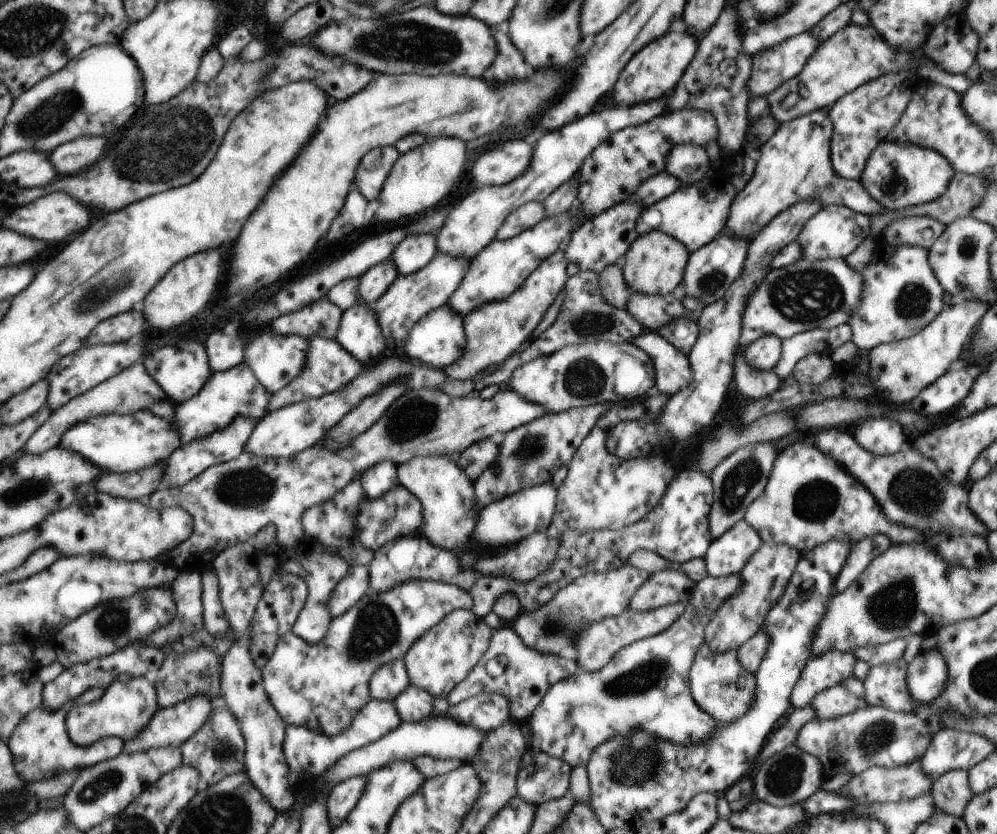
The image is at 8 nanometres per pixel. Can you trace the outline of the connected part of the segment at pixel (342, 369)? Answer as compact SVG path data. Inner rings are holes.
M315 337L309 340L311 346L306 368L293 383L274 393L274 398L268 411L269 414L271 411L276 411L283 407L300 403L307 399L318 399L332 392L344 389L347 383L355 380L360 373L361 366L359 366L359 362L347 352L346 348L343 348L342 344L339 344L339 341L323 337Z

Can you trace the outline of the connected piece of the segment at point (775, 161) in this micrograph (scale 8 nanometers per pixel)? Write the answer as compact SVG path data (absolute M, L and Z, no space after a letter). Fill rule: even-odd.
M824 109L810 114L791 119L787 124L780 123L777 132L760 146L755 156L755 170L742 190L736 192L721 236L749 242L771 220L803 200L818 200L823 207L841 205L868 217L887 211L867 194L862 182L843 180L833 174L829 158L829 138L833 138L833 125L829 113Z

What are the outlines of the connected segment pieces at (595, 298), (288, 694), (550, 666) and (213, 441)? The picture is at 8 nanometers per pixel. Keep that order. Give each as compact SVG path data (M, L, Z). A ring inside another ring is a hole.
M578 271L567 279L564 288L565 298L560 306L554 322L536 339L530 340L529 346L522 352L517 352L504 360L500 368L492 374L479 372L473 380L475 391L491 384L505 384L514 368L533 360L541 355L551 354L565 345L576 345L594 340L607 341L613 344L635 340L641 334L641 325L626 311L612 307L605 302L598 287L598 274L591 271Z
M406 581L385 593L373 593L369 592L363 598L359 599L358 602L346 612L345 615L335 617L330 624L329 630L327 631L327 636L319 644L308 643L303 637L297 636L295 631L288 632L280 637L276 651L274 655L270 658L265 668L262 668L262 673L264 676L264 687L266 688L267 694L273 703L273 706L279 711L279 714L283 717L287 726L297 725L300 727L307 727L313 729L321 734L327 734L327 736L337 736L341 735L346 728L351 724L353 717L359 712L359 709L367 704L367 701L371 700L371 678L375 671L384 664L391 664L397 659L405 660L405 654L410 650L411 646L415 644L417 640L424 633L430 630L431 627L435 627L439 622L441 622L451 611L455 609L465 609L470 610L473 606L473 598L470 593L465 589L460 589L457 585L452 585L449 583L442 583L439 581Z
M504 625L492 632L488 650L471 673L447 694L446 700L449 705L456 705L475 695L499 693L509 699L511 722L523 723L541 702L543 695L556 682L565 680L578 671L579 668L574 658L542 653L529 648L511 625Z
M239 418L235 420L234 424L231 424L231 427L219 431L215 435L195 439L186 445L182 445L167 460L163 486L171 489L184 487L213 465L220 465L239 458L245 452L246 442L259 421L261 419Z

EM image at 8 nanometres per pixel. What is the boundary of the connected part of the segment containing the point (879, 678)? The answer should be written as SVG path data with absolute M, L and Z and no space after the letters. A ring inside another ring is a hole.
M901 658L895 663L869 667L863 681L867 704L895 712L909 712L922 705L917 703L906 689L906 665Z

